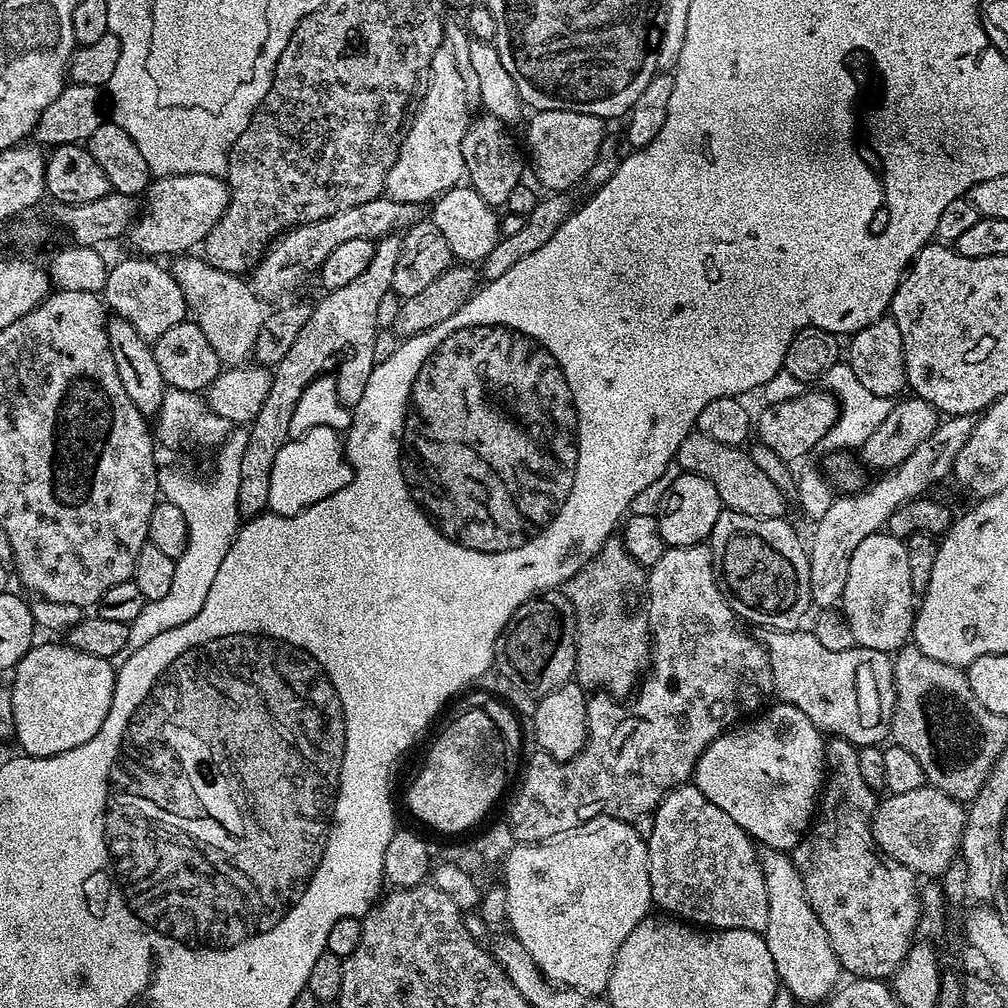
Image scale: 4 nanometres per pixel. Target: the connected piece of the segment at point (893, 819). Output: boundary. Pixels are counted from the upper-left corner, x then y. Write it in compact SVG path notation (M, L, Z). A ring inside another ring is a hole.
M925 786L907 794L888 794L877 803L872 816L872 837L880 851L886 853L913 874L943 877L944 871L960 851L966 808L942 790Z

